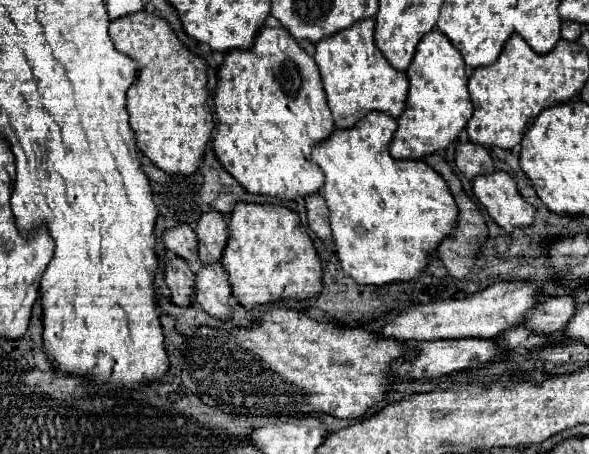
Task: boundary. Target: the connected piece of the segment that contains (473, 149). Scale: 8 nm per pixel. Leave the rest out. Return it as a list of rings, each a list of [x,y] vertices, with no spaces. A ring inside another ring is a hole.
[[[460,142],[456,146],[456,166],[468,178],[476,178],[478,174],[494,172],[494,164],[484,146],[472,142]]]

